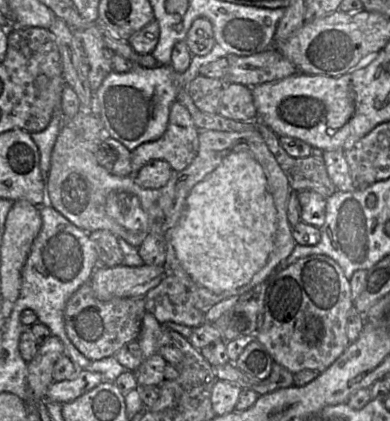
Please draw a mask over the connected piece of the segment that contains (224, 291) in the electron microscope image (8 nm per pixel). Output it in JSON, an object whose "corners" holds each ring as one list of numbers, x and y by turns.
{"corners":[[79,111,72,119,63,123,51,153,50,168,46,184,49,205,72,225,86,233,96,230,106,230,118,239,125,240,129,245,135,248,141,245,156,220,162,219,163,224,161,230,164,233,166,242,165,267,167,268,168,273,177,277,187,288,195,307,204,313,224,298,236,297,250,290,256,290,257,287,271,276,275,267,286,260,294,250,296,242,292,236,292,227,287,219,288,200,292,190,284,172,257,129,242,132,199,131,199,147,193,161,184,170,172,172,167,184,160,189,141,188,135,183,133,177,114,176,101,167,96,161,95,154,100,142,105,136,107,135,105,134,103,122,95,113,84,113]]}

